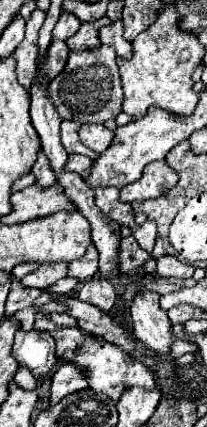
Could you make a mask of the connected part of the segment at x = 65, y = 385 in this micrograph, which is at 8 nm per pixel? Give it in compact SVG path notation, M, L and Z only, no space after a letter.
M62 364L54 378L52 378L52 396L50 396L50 404L56 404L58 400L62 400L66 394L72 394L76 390L82 390L88 386L88 378L84 378L84 370L80 370L78 366L70 364Z

